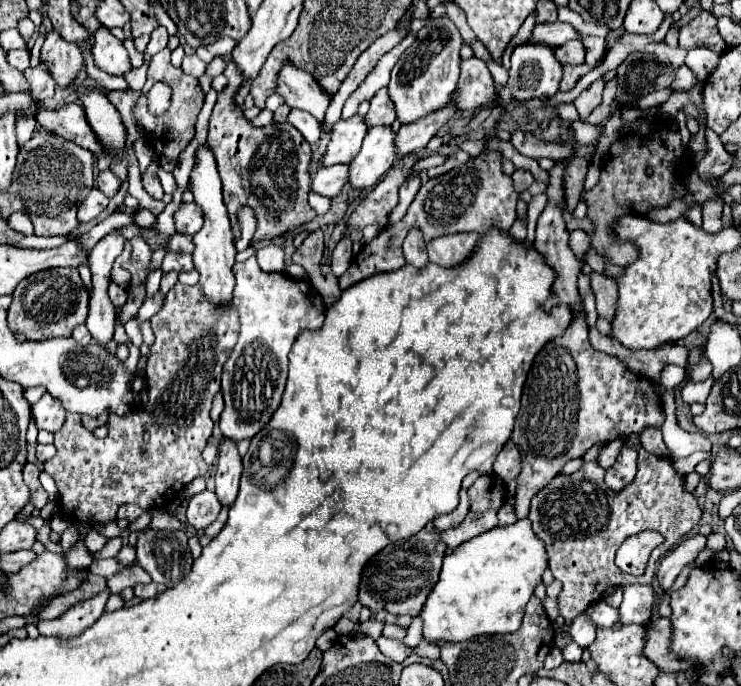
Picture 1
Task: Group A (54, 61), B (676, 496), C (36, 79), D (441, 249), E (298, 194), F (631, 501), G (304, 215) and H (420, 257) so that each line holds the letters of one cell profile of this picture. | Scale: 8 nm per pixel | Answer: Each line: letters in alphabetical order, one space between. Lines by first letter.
A
B F
C
D
E G
H

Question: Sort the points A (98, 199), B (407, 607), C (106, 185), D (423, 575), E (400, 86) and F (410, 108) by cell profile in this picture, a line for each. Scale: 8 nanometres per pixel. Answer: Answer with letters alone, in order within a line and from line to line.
A
B D
C
E F

